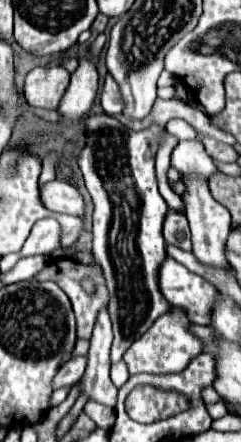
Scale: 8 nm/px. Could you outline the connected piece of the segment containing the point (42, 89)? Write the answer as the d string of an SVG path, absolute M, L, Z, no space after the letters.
M35 67L27 73L23 95L31 107L57 109L69 85L69 73L63 67Z

